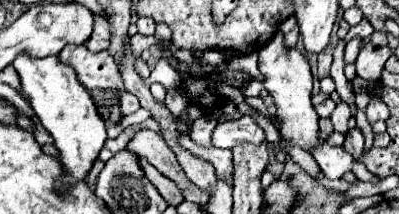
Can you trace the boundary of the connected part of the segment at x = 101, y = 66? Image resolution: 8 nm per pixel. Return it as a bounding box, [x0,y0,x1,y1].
[59,47,125,90]

